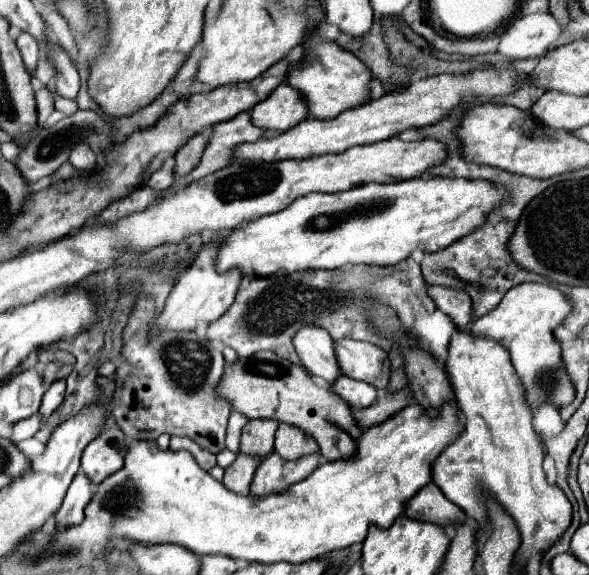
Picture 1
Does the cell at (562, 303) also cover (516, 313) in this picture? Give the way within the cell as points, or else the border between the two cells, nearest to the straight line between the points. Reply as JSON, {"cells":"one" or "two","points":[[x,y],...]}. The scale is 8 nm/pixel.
{"cells":"one","points":[[515,307]]}

